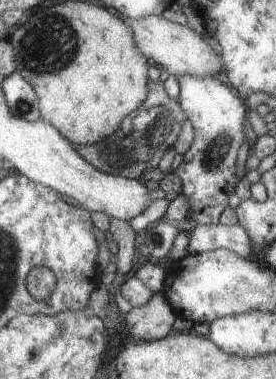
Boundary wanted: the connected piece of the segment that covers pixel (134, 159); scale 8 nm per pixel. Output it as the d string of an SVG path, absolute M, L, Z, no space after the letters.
M150 80L148 99L120 126L117 132L113 132L103 140L99 140L97 144L88 146L75 146L75 149L82 154L84 158L95 169L113 176L123 176L132 180L139 180L141 173L155 169L161 161L161 157L173 149L179 131L181 131L181 123L187 119L179 101L173 99L170 94L163 89L161 80Z

